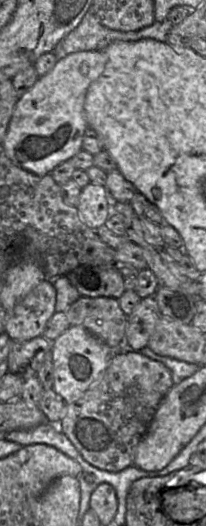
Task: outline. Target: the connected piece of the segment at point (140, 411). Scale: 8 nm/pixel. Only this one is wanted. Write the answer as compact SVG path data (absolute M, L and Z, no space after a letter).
M139 351L116 352L95 383L77 400L65 404L65 413L58 428L89 464L109 472L121 471L134 465L136 448L160 402L173 385L171 372L163 363L152 360Z

